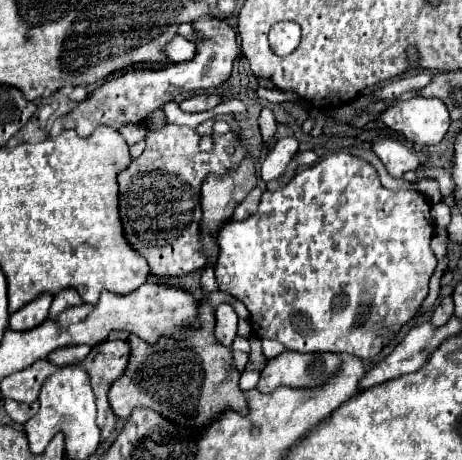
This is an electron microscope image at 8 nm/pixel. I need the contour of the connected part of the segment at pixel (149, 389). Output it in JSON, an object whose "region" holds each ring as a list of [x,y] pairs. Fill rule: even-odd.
{"region":[[[212,291],[198,301],[198,327],[184,327],[184,339],[170,339],[162,337],[158,343],[148,345],[146,341],[130,335],[130,357],[128,367],[122,377],[118,377],[110,391],[108,401],[116,417],[128,419],[132,409],[136,407],[150,407],[160,415],[172,419],[174,423],[188,427],[190,431],[198,431],[210,423],[220,411],[234,407],[240,413],[246,413],[246,399],[244,391],[238,387],[240,371],[234,367],[232,351],[216,343],[214,337],[214,311],[220,303],[228,301],[238,316],[238,335],[249,337],[252,333],[250,315],[245,305],[234,299],[226,291]]]}

